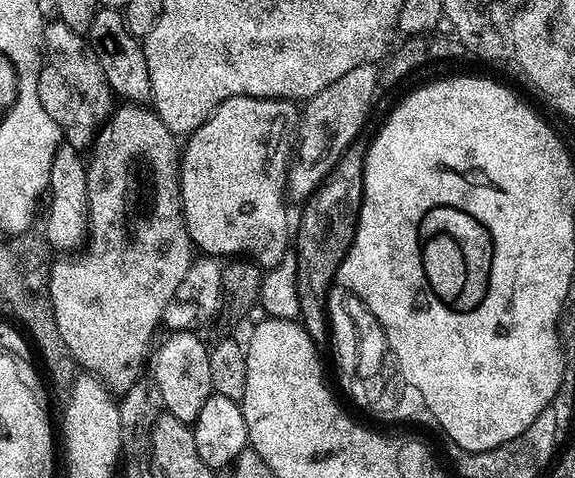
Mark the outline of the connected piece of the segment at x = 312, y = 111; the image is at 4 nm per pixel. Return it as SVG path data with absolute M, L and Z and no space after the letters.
M369 64L343 73L339 80L306 100L298 118L295 146L286 171L286 190L292 202L302 204L328 178L348 145L362 132L361 126L371 111L378 87L378 72Z

